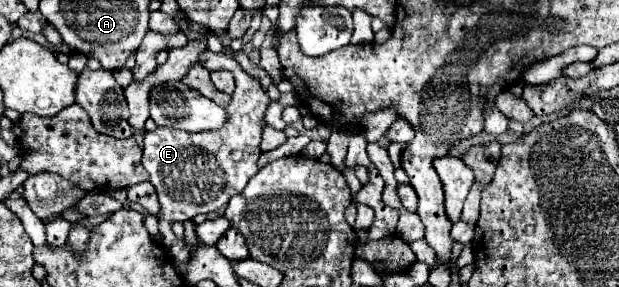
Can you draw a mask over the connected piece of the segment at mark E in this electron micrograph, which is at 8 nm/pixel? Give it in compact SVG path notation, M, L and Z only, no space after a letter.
M204 50L198 58L210 72L226 69L234 74L236 88L232 95L232 102L228 104L228 118L226 124L218 130L206 132L184 132L176 128L158 126L152 132L144 132L144 156L142 164L150 174L150 182L156 188L160 198L162 212L160 232L164 236L162 244L166 246L168 254L178 262L188 262L188 246L172 236L170 224L174 220L192 220L196 214L208 214L220 210L228 200L240 194L246 182L258 172L258 158L260 158L260 140L264 128L264 112L270 104L268 94L260 88L260 84L242 70L239 63L228 54L216 54Z

